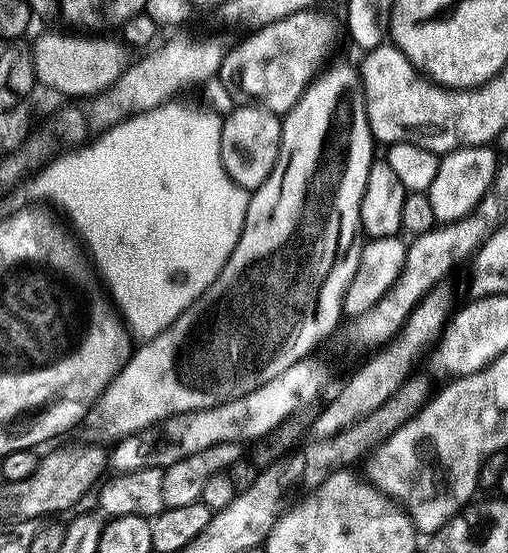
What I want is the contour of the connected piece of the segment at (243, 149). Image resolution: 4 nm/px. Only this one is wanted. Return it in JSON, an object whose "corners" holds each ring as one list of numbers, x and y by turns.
{"corners":[[242,103,246,105,234,107,225,114,222,123,222,165,226,168,226,174,242,189,253,191,259,189,268,179,268,175,274,170,274,164,279,161,278,152,282,146,282,121,279,114,271,113,257,103]]}

